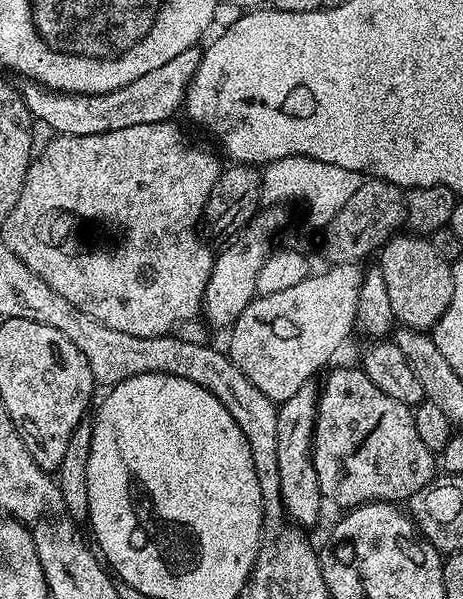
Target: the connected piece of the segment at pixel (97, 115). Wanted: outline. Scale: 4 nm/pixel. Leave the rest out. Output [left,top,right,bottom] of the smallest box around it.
[19,47,201,137]

